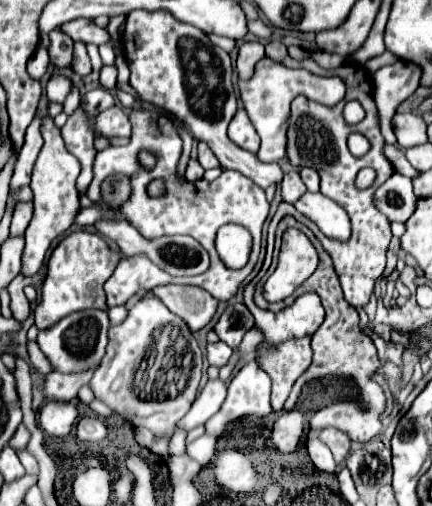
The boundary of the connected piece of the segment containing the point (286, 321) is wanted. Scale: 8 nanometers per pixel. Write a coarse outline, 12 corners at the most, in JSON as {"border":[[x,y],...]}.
{"border":[[315,292],[297,296],[277,313],[245,306],[263,330],[263,342],[281,344],[311,336],[325,319]]}

